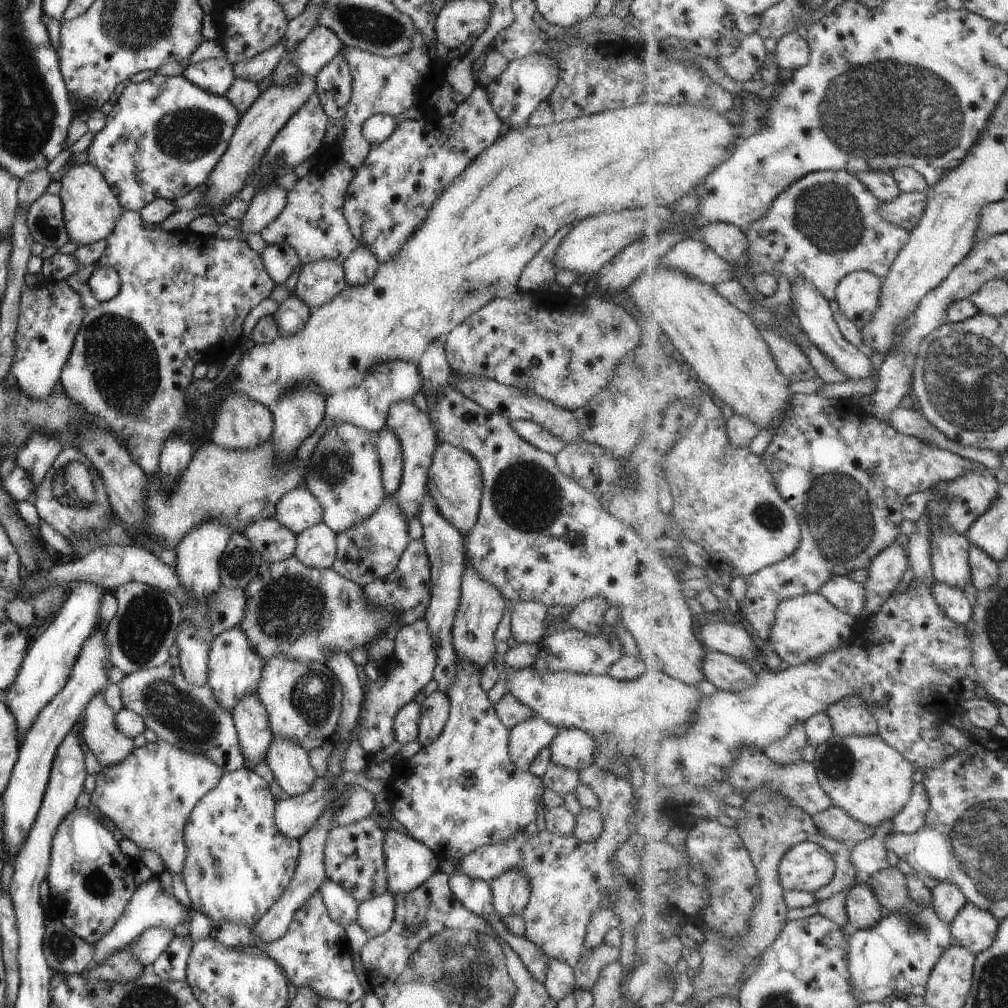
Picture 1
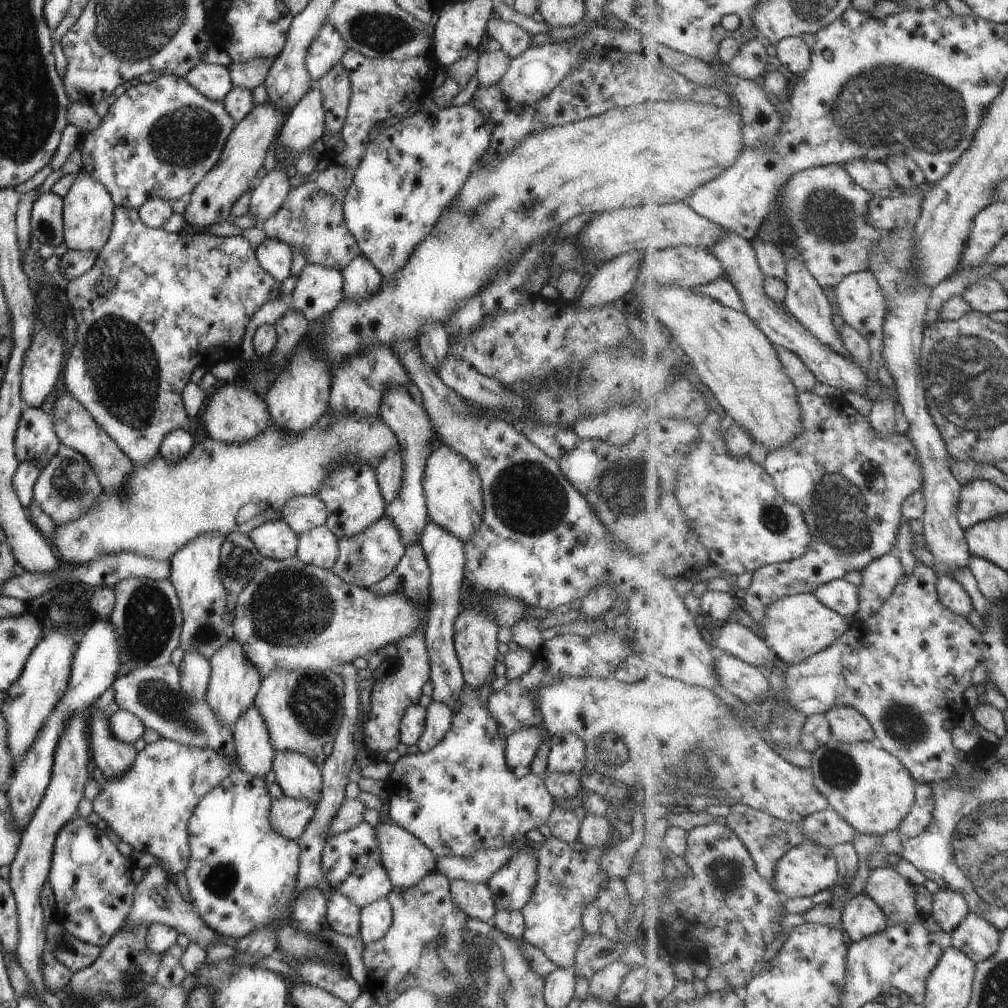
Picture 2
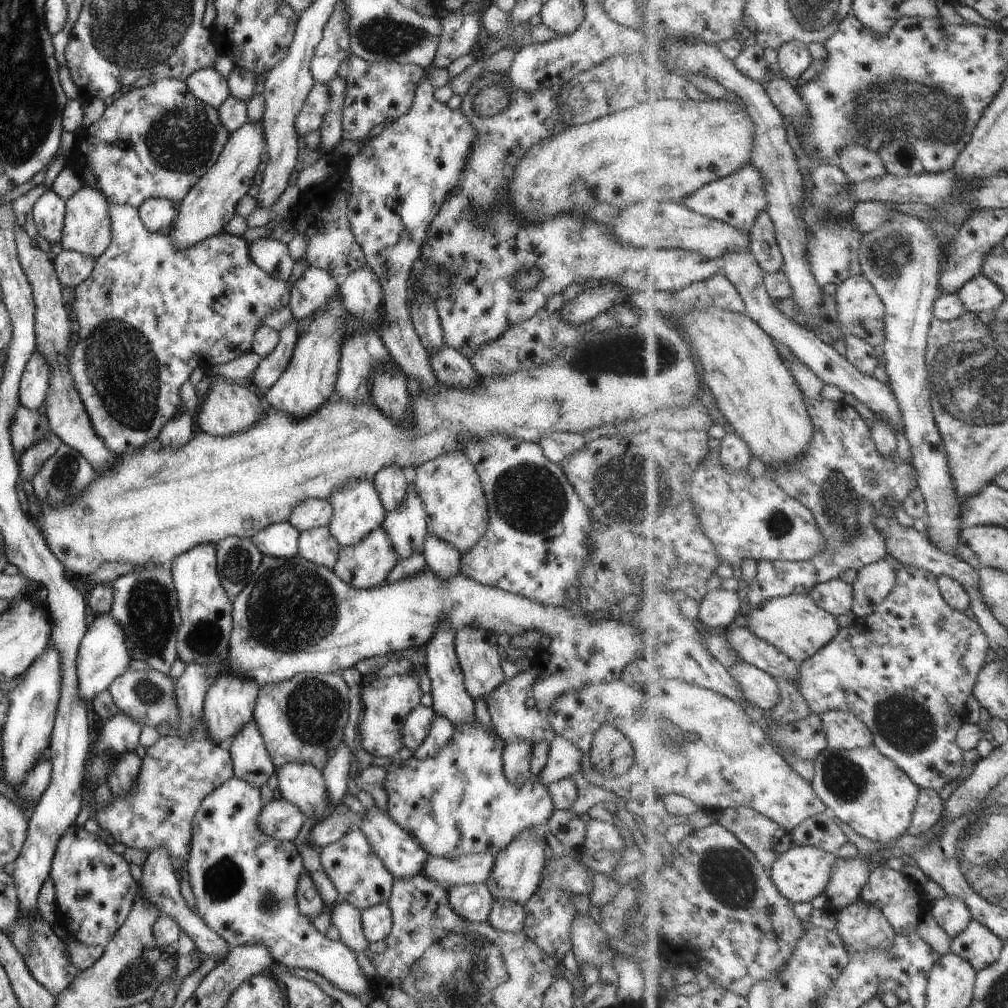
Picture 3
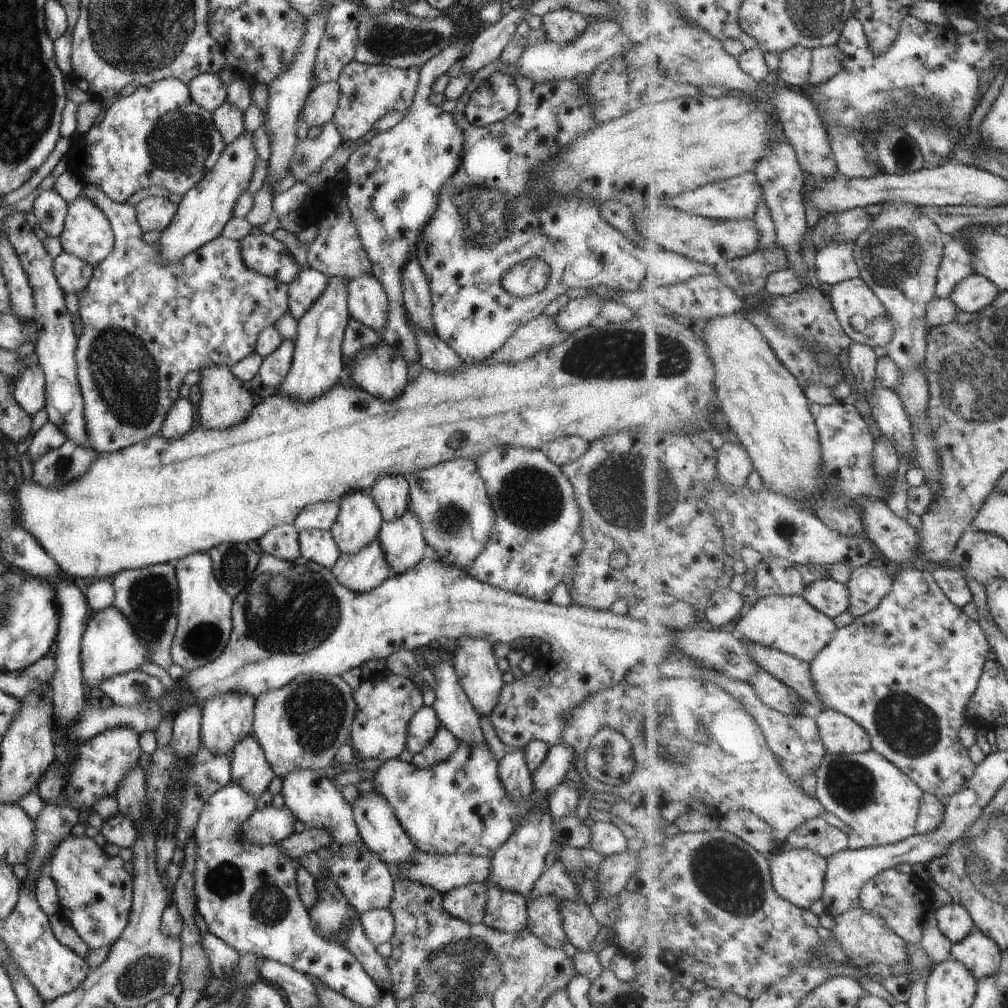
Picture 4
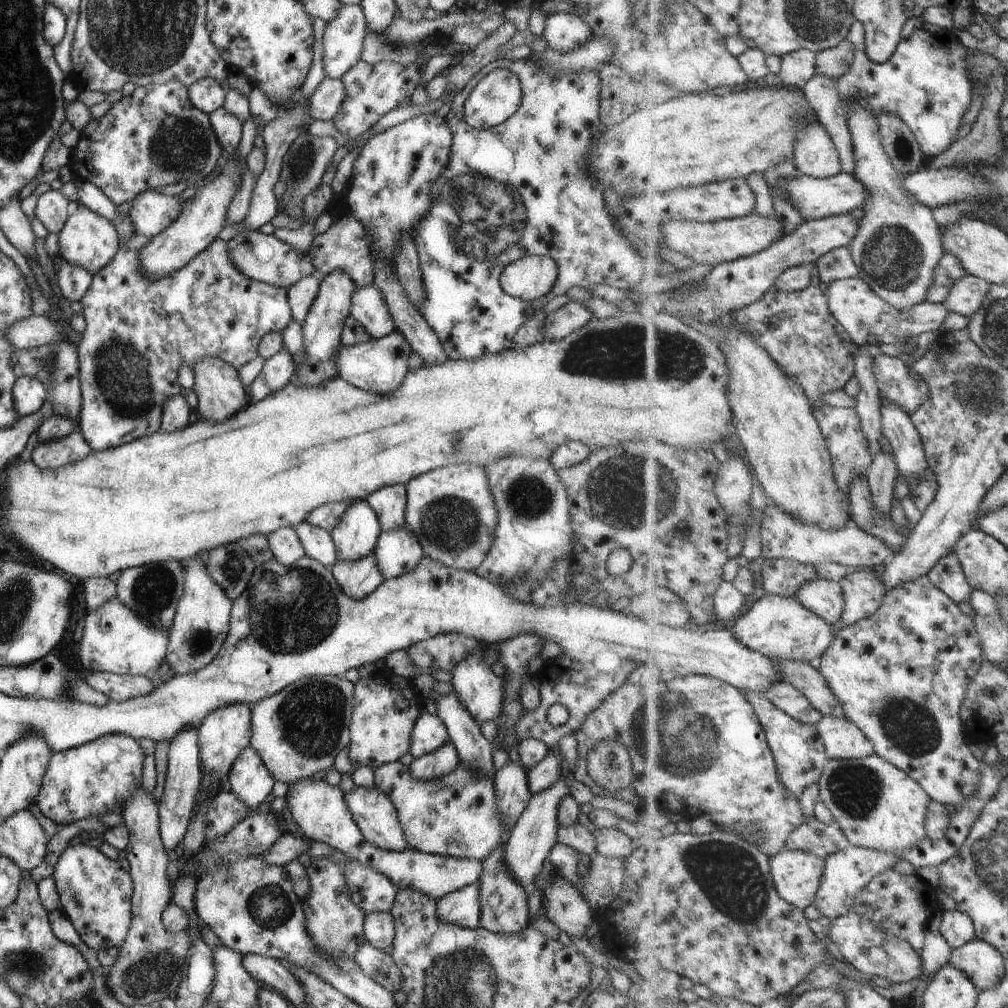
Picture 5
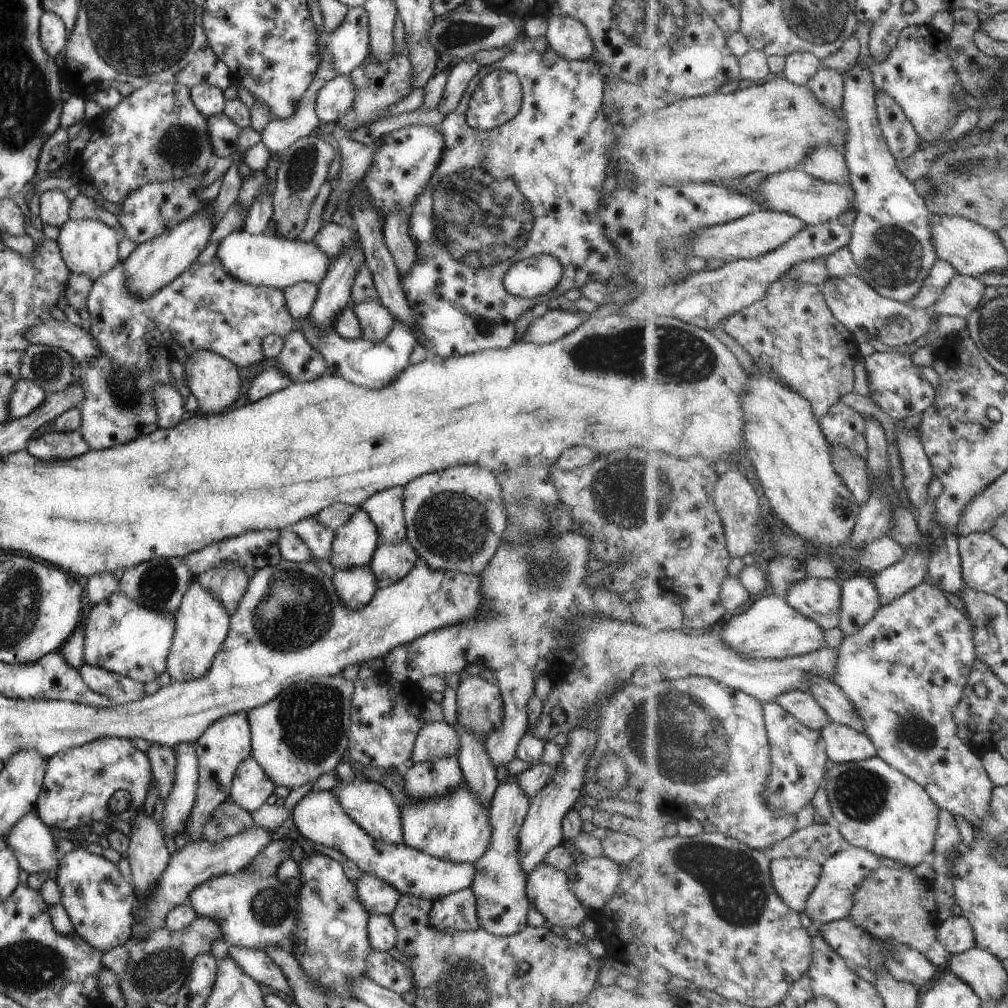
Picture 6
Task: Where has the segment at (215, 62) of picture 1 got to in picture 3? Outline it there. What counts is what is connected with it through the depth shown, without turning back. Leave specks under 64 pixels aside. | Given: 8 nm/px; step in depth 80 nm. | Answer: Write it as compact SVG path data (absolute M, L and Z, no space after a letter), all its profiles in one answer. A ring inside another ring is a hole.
M203 66L191 72L184 81L185 88L188 89L197 100L205 102L218 108L227 96L229 96L229 86L227 79L221 76L213 67Z

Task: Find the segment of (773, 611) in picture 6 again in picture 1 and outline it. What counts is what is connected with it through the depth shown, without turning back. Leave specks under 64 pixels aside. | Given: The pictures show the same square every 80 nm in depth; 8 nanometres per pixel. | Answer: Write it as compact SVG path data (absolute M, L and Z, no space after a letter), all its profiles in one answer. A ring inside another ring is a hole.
M807 593L780 602L769 644L789 667L796 667L849 642L849 638L855 633L857 619L839 610L821 593Z

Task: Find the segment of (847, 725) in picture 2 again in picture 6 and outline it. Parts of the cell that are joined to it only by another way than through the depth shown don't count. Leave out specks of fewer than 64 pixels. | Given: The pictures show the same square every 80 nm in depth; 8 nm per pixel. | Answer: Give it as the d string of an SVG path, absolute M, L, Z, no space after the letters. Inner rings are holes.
M831 721L821 731L828 758L833 763L850 763L866 761L877 757L878 750L869 735L853 727Z

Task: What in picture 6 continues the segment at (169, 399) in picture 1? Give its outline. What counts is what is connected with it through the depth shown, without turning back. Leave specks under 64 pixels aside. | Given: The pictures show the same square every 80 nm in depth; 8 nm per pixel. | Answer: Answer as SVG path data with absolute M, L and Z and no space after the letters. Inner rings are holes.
M215 257L203 266L199 266L196 260L193 261L177 278L154 292L151 298L145 299L134 297L125 288L122 264L117 262L112 269L92 281L85 309L90 316L89 334L102 350L93 362L77 365L78 378L85 391L78 407L80 425L77 429L90 449L117 446L152 433L157 428L157 415L150 388L157 383L175 387L168 365L174 359L177 347L185 348L187 354L196 350L214 352L240 370L255 365L264 358L264 336L274 334L284 338L288 332L295 330L295 321L287 310L282 290L239 282L221 268Z

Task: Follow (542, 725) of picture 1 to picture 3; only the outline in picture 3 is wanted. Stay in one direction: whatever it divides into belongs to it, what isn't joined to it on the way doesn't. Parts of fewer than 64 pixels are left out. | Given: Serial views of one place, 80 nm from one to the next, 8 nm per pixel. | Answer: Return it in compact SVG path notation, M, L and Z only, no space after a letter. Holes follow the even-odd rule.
M511 742L503 748L501 759L503 762L503 774L511 784L521 786L527 778L530 778L531 742Z

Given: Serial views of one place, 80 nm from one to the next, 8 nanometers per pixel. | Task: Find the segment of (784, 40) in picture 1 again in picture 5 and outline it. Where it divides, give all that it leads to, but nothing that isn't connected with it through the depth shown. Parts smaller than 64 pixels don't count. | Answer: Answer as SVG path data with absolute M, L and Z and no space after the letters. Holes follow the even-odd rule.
M801 49L786 54L782 59L779 73L782 83L789 87L806 90L808 82L818 74L816 54L807 49Z

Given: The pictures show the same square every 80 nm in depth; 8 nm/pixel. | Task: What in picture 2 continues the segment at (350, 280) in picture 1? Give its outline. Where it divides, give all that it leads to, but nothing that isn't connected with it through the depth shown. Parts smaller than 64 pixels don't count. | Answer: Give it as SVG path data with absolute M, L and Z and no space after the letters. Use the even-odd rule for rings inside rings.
M361 253L340 272L343 278L343 296L351 300L373 296L382 280L381 274Z

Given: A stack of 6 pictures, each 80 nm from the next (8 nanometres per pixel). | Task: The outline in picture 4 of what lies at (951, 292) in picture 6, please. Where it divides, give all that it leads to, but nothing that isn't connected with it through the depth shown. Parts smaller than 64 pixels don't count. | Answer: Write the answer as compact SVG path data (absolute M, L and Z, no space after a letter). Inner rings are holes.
M975 273L969 278L965 278L965 281L957 286L957 290L950 298L960 311L975 314L993 304L999 294L1001 294L999 288L991 280Z

